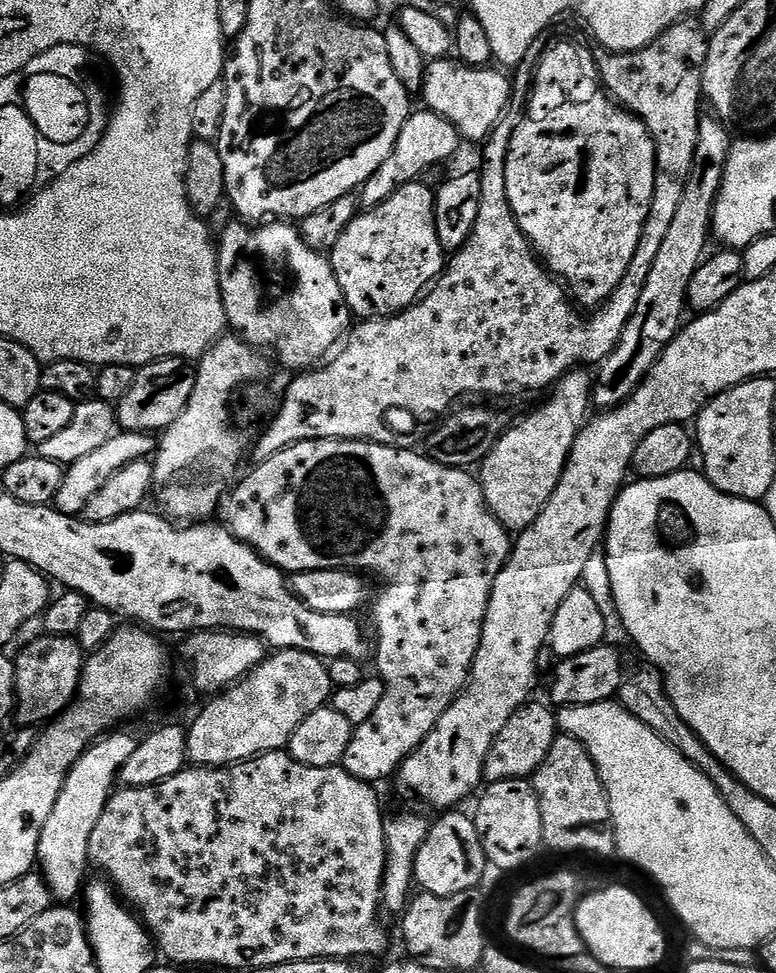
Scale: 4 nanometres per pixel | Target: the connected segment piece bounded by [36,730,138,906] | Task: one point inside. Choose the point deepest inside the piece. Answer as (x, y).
(62, 853)

